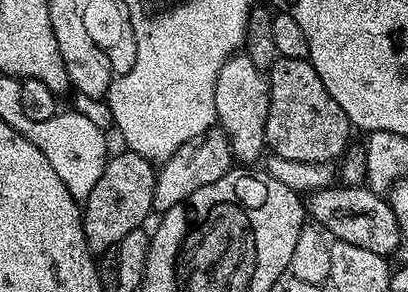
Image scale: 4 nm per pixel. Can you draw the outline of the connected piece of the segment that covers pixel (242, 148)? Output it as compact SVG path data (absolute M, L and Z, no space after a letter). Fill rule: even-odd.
M245 54L231 56L224 62L216 78L214 111L221 131L226 133L226 141L230 144L230 155L239 165L253 165L261 161L267 151L266 123L269 109L270 82L264 75L263 69L257 68L252 58L248 58Z

